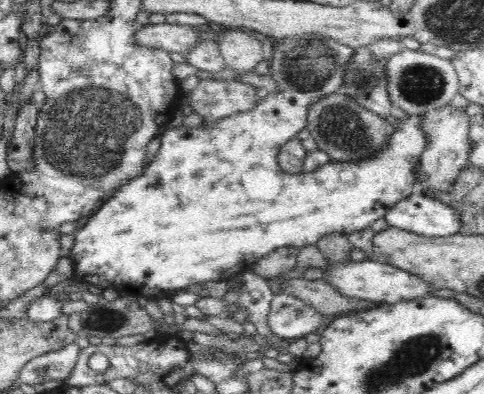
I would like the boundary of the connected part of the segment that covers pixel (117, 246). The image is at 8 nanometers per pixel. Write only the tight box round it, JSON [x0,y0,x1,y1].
[69,33,426,299]

